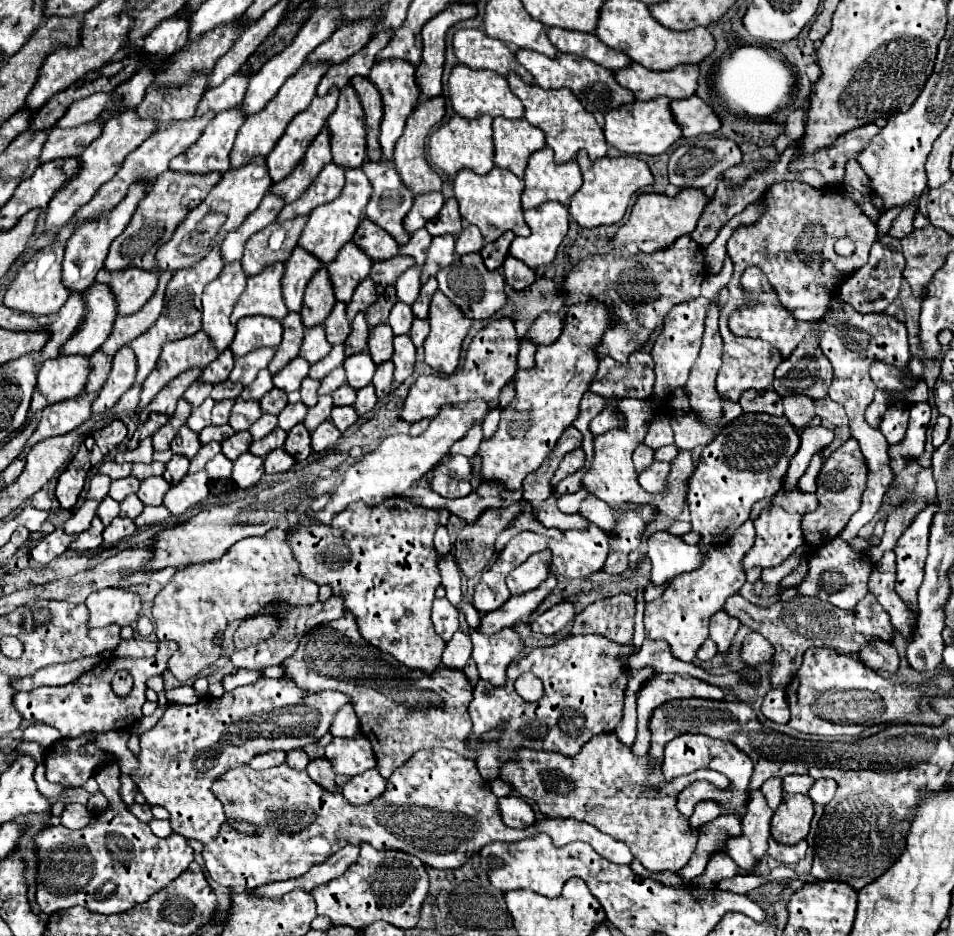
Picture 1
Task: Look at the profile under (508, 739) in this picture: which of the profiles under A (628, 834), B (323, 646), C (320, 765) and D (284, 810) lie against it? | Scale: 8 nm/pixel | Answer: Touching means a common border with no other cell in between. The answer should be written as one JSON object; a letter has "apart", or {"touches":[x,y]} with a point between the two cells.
{"A":{"touches":[548,751]},"B":{"touches":[471,726]},"C":"apart","D":{"touches":[480,773]}}

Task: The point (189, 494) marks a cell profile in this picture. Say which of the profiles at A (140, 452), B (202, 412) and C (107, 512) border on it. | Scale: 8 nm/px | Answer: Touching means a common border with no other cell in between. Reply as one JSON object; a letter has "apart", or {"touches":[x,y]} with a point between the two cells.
{"A":"apart","B":"apart","C":"apart"}

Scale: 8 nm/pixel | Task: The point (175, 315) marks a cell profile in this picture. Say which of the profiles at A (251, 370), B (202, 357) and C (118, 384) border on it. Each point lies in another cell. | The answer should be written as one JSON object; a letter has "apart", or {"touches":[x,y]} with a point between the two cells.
{"A":"apart","B":{"touches":[162,348]},"C":{"touches":[136,361]}}

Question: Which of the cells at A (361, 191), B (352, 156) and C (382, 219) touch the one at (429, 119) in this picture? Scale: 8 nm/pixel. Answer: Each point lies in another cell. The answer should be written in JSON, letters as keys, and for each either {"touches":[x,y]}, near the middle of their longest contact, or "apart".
{"A":"apart","B":"apart","C":{"touches":[401,179]}}

